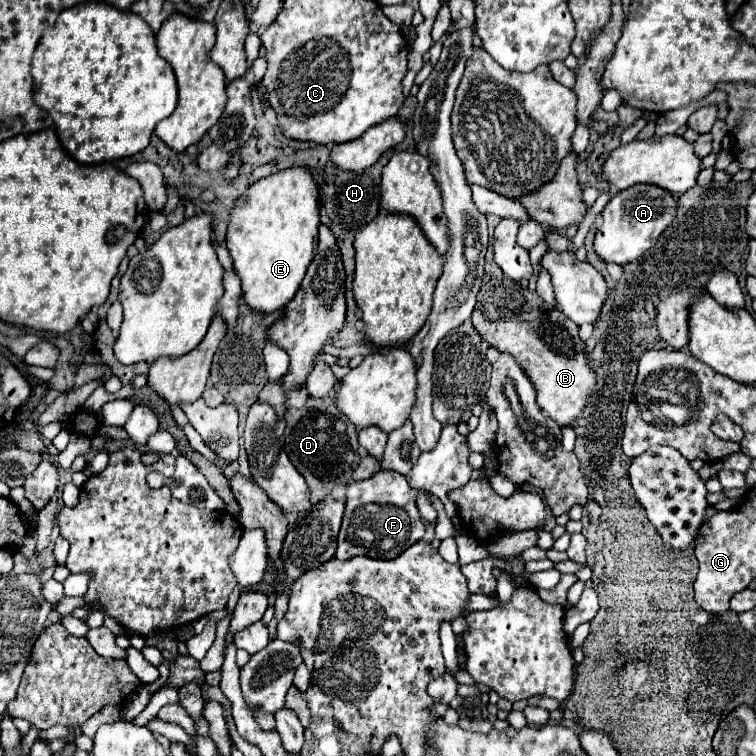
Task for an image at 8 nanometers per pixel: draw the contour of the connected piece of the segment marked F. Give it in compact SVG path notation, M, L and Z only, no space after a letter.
M380 469L364 481L348 485L346 511L338 535L336 559L366 555L372 559L394 559L424 535L424 523L416 509L416 499L404 475Z

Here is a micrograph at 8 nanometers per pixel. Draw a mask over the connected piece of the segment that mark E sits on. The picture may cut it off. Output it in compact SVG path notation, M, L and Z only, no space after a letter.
M306 167L284 169L260 179L246 189L246 197L240 197L234 203L226 233L226 247L232 257L234 271L242 281L242 299L252 311L280 311L296 295L306 269L314 259L314 251L318 245L318 225L318 185Z

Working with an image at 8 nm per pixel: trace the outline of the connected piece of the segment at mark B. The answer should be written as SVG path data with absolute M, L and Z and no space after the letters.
M502 277L480 287L472 325L490 347L512 355L526 371L536 387L536 403L550 419L560 427L574 423L594 391L596 373L588 367L584 343L578 335L578 325L572 319L564 317L558 307L548 309L536 291Z

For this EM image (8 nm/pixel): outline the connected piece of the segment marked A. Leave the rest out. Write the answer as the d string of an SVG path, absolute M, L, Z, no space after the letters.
M636 185L616 193L602 211L602 223L594 235L594 251L604 263L626 265L642 257L676 217L676 197L654 185Z

